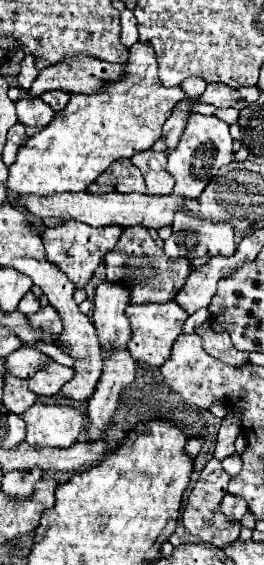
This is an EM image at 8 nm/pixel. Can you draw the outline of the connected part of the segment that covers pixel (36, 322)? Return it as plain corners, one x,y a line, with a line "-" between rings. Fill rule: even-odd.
48,305
44,309
40,309
36,315
28,317
28,323
34,331
44,333
44,335
58,335
62,331
62,323
60,323
60,315
56,315
56,311

